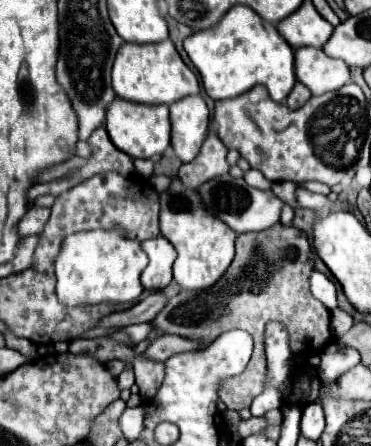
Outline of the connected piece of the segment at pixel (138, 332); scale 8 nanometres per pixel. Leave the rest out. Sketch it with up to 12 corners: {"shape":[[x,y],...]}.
{"shape":[[152,322],[123,328],[135,344],[143,341],[152,330]]}

